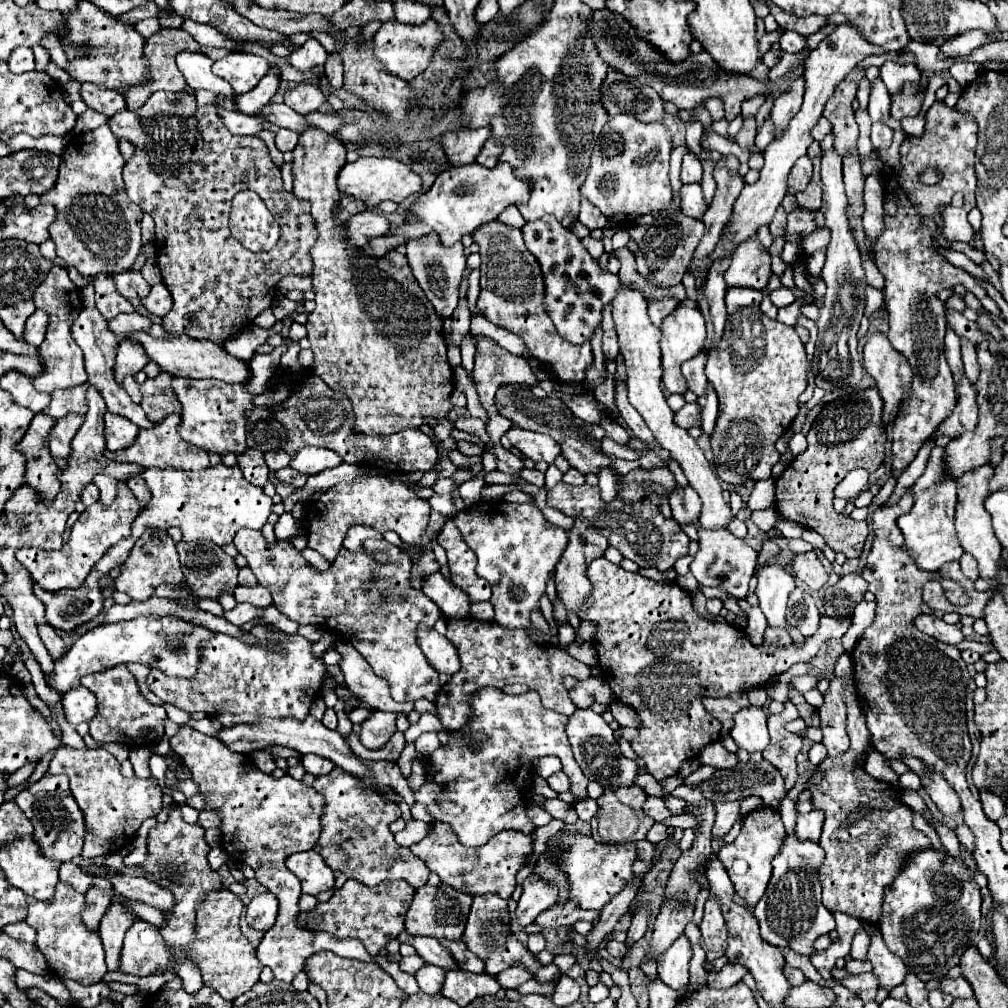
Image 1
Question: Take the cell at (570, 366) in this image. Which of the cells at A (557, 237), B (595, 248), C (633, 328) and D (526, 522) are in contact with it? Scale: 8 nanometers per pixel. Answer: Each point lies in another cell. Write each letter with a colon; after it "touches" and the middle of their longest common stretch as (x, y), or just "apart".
A: touches (544, 296)
B: apart
C: apart
D: apart

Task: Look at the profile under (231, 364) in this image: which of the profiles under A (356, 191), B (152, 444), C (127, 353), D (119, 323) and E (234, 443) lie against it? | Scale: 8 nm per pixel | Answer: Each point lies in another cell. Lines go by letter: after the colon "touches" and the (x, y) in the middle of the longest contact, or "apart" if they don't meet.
A: apart
B: apart
C: touches (142, 346)
D: touches (136, 331)
E: touches (209, 378)

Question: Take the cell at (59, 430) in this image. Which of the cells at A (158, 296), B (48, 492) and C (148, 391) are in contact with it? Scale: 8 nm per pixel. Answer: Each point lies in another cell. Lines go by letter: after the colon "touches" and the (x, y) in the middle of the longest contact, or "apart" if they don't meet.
A: apart
B: touches (49, 438)
C: apart

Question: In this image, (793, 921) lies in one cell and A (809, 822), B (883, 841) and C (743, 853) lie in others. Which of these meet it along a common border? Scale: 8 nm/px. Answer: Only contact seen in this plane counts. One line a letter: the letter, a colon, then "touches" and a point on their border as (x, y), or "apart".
A: touches (805, 839)
B: touches (819, 879)
C: touches (771, 871)

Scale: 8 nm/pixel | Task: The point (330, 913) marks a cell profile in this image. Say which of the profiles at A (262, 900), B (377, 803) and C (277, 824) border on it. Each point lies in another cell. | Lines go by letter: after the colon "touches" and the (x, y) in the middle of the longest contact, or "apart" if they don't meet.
A: apart
B: touches (383, 881)
C: touches (336, 936)

